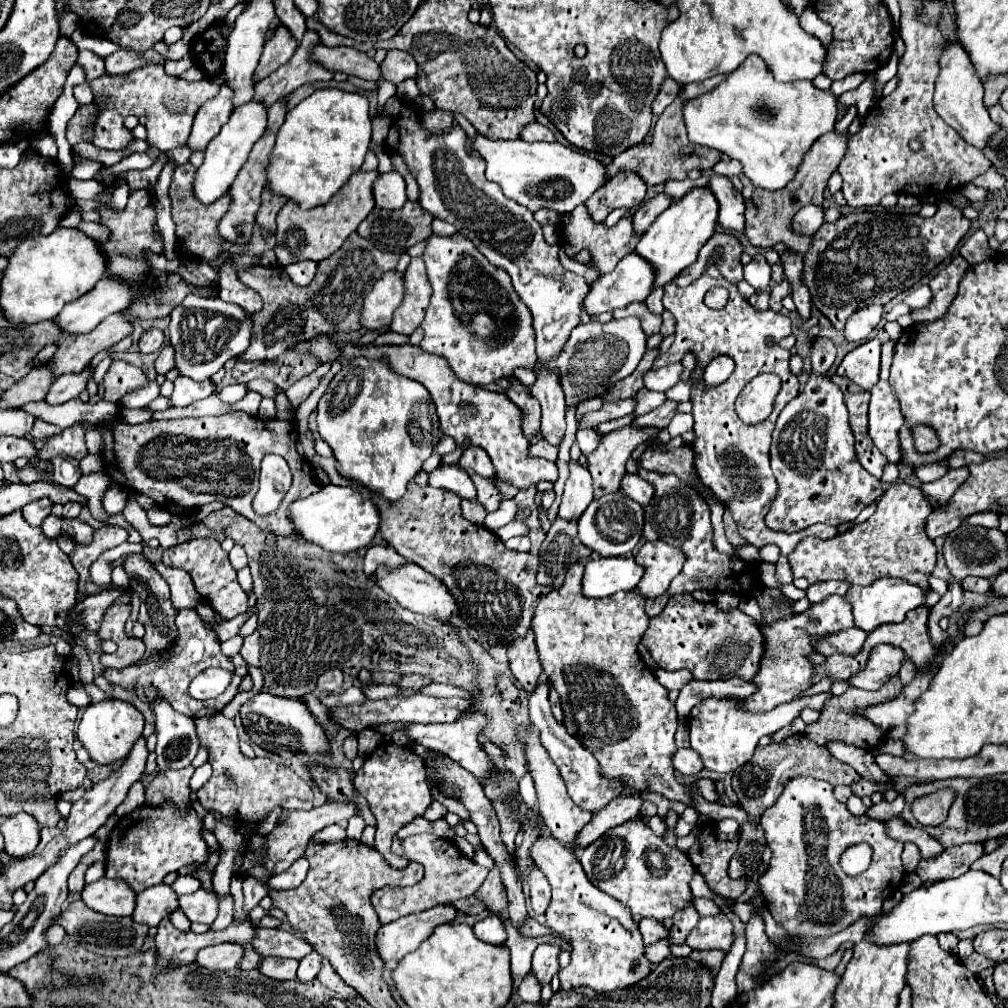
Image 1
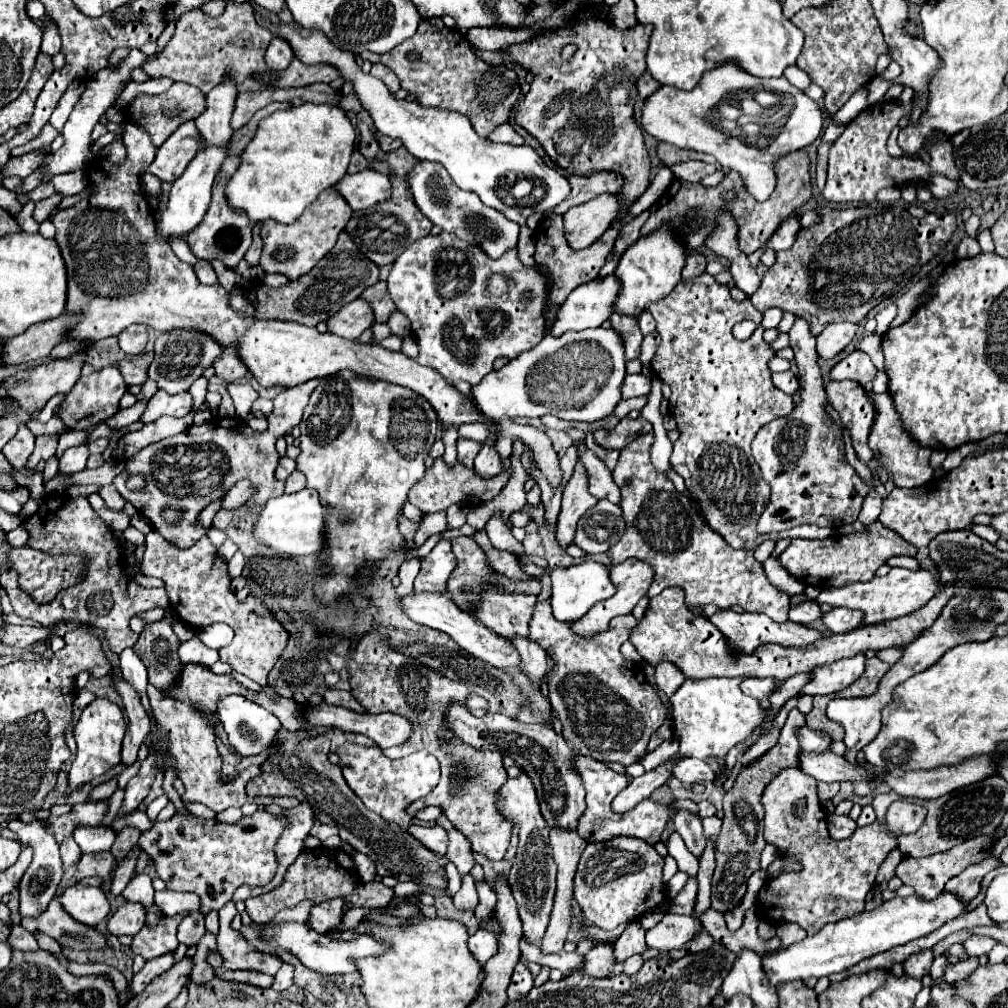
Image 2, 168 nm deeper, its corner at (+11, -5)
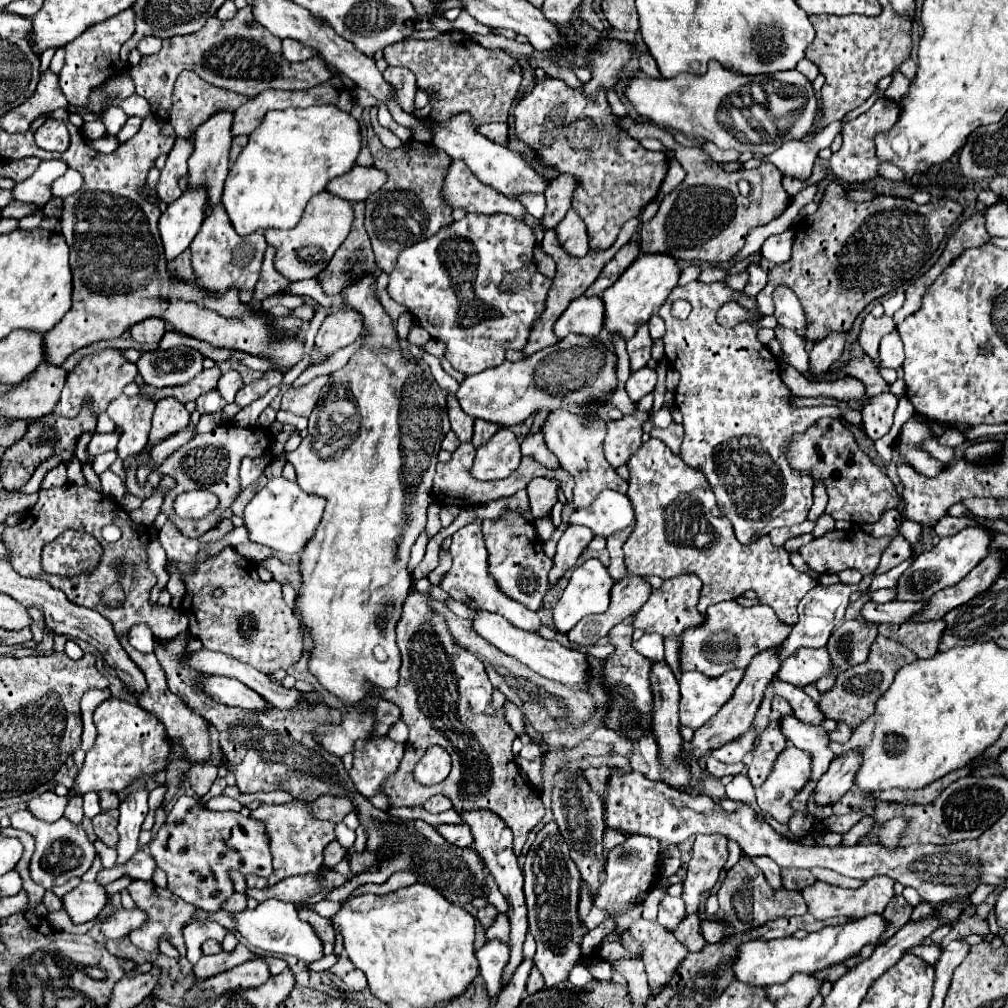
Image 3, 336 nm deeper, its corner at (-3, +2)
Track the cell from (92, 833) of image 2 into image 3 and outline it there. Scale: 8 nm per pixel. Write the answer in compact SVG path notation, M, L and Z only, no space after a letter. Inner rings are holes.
M87 792L82 798L84 815L89 819L93 819L101 811L97 792Z

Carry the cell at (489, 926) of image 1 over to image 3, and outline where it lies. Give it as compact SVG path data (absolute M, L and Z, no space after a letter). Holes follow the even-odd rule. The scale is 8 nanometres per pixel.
M487 939L483 947L477 951L481 977L485 979L489 997L493 1001L501 991L501 973L503 967L507 965L507 955L509 955L509 947L499 939Z

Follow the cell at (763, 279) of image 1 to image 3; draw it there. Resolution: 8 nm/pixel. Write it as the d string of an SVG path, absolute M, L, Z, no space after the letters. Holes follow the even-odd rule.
M701 263L703 271L701 271L701 277L699 281L705 281L705 283L713 283L713 281L723 281L729 273L717 265L709 265L709 263Z

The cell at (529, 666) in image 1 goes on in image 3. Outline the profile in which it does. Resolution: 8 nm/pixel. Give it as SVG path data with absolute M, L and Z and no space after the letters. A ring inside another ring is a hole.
M505 513L497 521L483 521L483 537L489 553L489 575L495 579L499 591L527 609L539 611L545 595L551 591L549 571L553 561L543 553L543 539L535 527L515 513Z

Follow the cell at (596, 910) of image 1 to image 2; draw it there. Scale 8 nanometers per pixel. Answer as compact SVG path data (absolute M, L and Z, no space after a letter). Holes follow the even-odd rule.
M595 940L595 948L585 954L585 968L583 972L597 978L607 978L611 974L611 968L615 964L613 958L613 946L611 944L599 944Z

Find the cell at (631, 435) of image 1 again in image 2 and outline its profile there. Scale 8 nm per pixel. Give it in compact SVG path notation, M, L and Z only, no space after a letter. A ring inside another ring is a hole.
M575 466L575 472L563 492L563 504L561 504L561 512L557 516L557 544L561 550L565 550L567 546L573 544L573 534L575 534L575 526L577 520L581 518L581 514L585 514L589 508L593 508L597 504L597 498L593 498L587 492L587 478L585 478L585 470L581 466Z

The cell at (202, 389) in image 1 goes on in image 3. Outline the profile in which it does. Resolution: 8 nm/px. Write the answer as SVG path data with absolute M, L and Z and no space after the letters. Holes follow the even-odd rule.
M175 397L161 399L155 407L155 413L153 413L153 427L149 433L149 443L155 445L161 439L183 429L189 423L189 417L191 415L185 409L185 403L177 401Z

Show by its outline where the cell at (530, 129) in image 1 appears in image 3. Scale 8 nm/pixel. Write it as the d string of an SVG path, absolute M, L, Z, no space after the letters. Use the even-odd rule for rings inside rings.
M487 123L487 125L481 125L479 131L483 131L483 135L487 135L495 143L507 145L507 141L509 141L509 137L507 137L509 123Z

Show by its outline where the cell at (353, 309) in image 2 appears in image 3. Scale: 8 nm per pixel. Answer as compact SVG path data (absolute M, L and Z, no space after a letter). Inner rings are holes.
M337 311L325 317L315 337L315 347L323 355L333 355L337 349L347 347L363 333L363 317L355 311Z

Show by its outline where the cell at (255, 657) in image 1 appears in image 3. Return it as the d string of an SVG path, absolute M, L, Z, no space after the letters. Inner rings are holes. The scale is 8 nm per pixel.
M223 519L219 527L207 531L207 535L187 539L167 521L159 531L159 543L167 551L169 563L181 561L195 569L193 573L183 573L173 565L167 567L167 573L177 573L185 581L185 603L181 603L181 611L191 619L189 633L197 637L205 649L223 651L271 675L277 669L295 665L303 655L303 629L299 619L285 605L281 585L273 579L263 583L257 575L257 565L241 557L233 547L225 547L221 553L197 563L197 553L207 547L207 539L223 539L233 527L231 519ZM215 589L223 589L223 595L215 597Z

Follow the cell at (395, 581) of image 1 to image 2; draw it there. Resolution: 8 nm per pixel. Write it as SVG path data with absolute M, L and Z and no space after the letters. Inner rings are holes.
M415 592L413 596L407 596L407 598L401 600L401 608L415 622L449 634L463 650L467 650L475 658L479 658L479 660L483 660L483 662L487 662L487 664L491 664L491 666L495 666L499 670L511 672L513 668L521 666L521 656L517 654L517 648L507 638L503 638L501 634L489 630L481 622L477 622L477 618L473 618L471 614L467 614L465 610L461 610L453 600L449 600L443 594L429 594L429 592L417 594Z

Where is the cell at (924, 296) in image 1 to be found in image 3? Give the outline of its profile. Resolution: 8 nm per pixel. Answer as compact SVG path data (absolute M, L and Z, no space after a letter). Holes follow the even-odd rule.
M892 292L883 298L883 307L887 315L893 315L897 309L901 309L905 303L905 294L903 292Z

